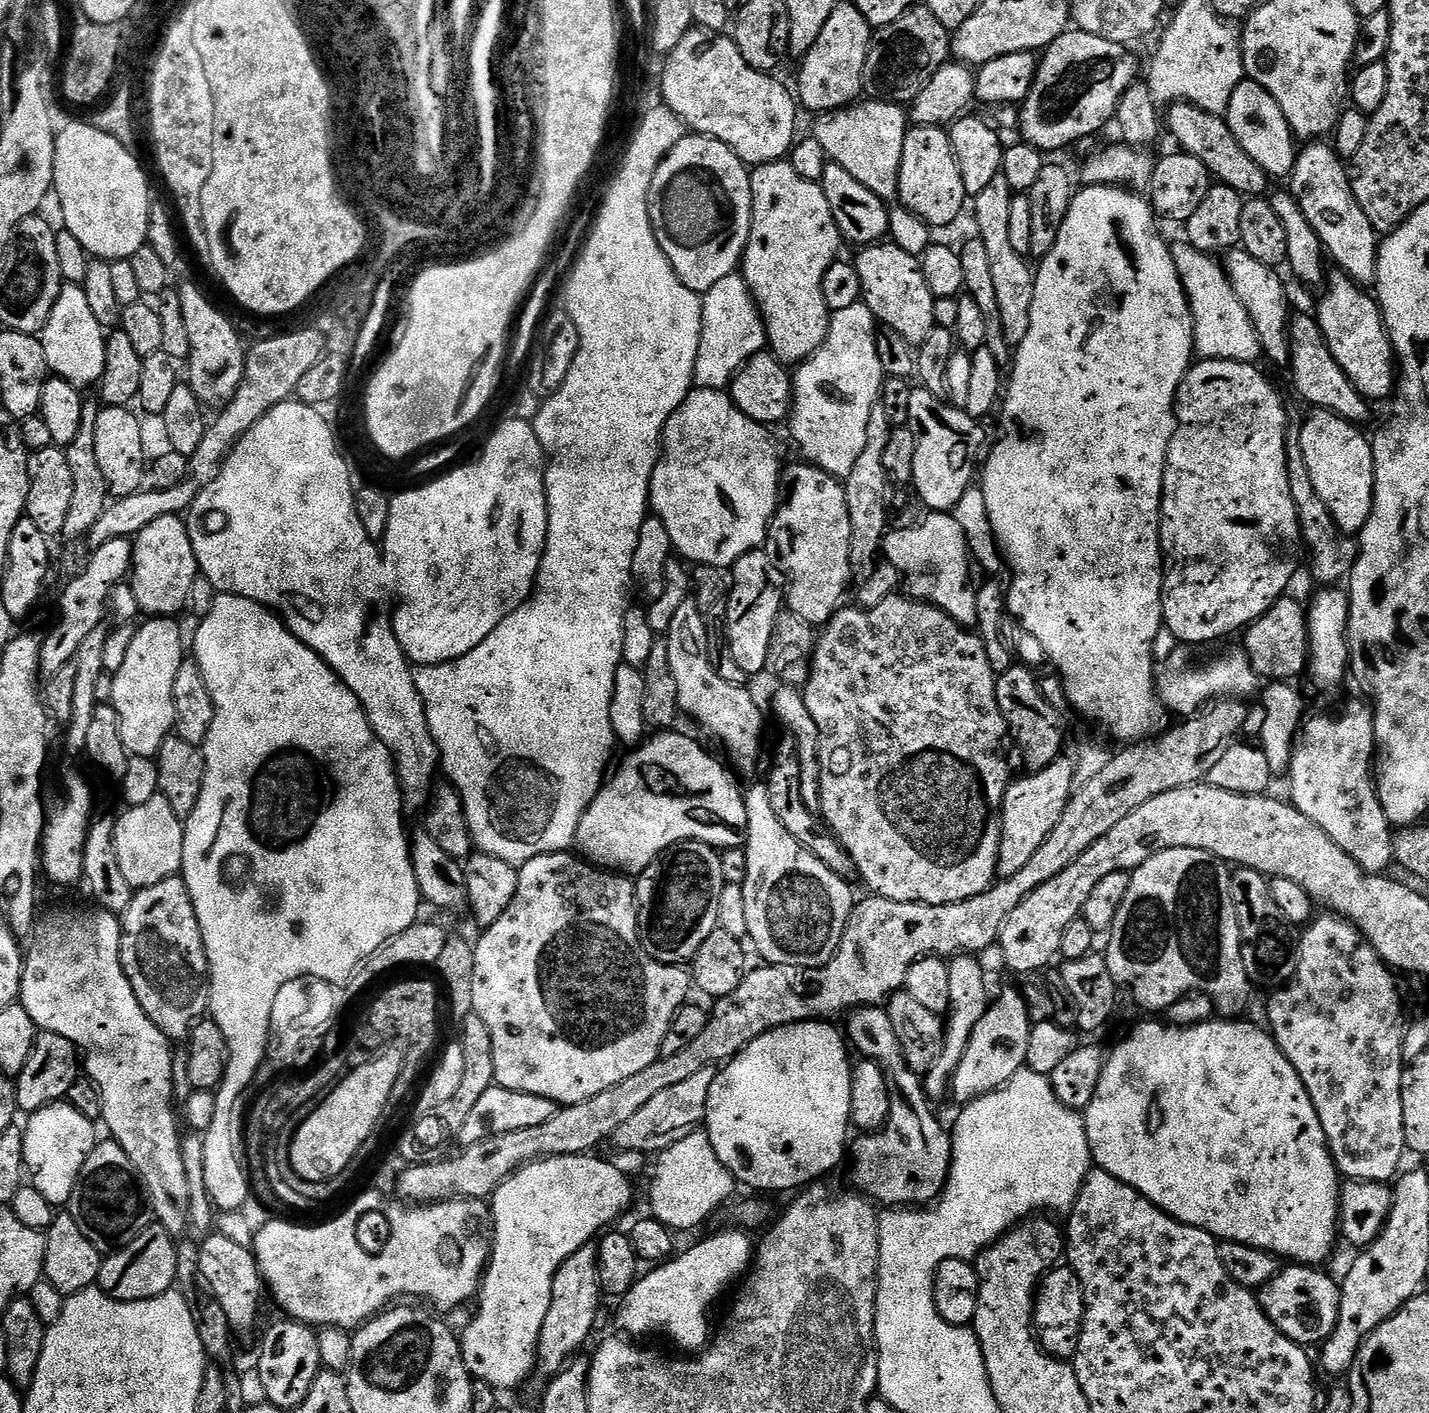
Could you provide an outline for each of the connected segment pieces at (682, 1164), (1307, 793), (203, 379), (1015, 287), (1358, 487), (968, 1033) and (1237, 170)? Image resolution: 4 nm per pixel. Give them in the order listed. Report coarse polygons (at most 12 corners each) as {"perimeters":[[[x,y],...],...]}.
{"perimeters":[[[707,1131],[655,1160],[650,1212],[673,1233],[706,1223],[738,1182]],[[1367,703],[1303,721],[1290,803],[1369,874],[1393,867]],[[179,285],[186,382],[219,410],[242,382],[246,344],[198,285]],[[1001,174],[974,197],[978,238],[1015,346],[1030,331],[1033,269],[1010,246],[1013,190]],[[1316,410],[1300,441],[1341,532],[1370,518],[1372,440]],[[972,954],[947,961],[950,1006],[942,1058],[923,1077],[937,1102],[950,1092],[974,1026],[990,1007]],[[1167,105],[1175,147],[1245,198],[1270,177],[1231,134],[1223,115]]]}

